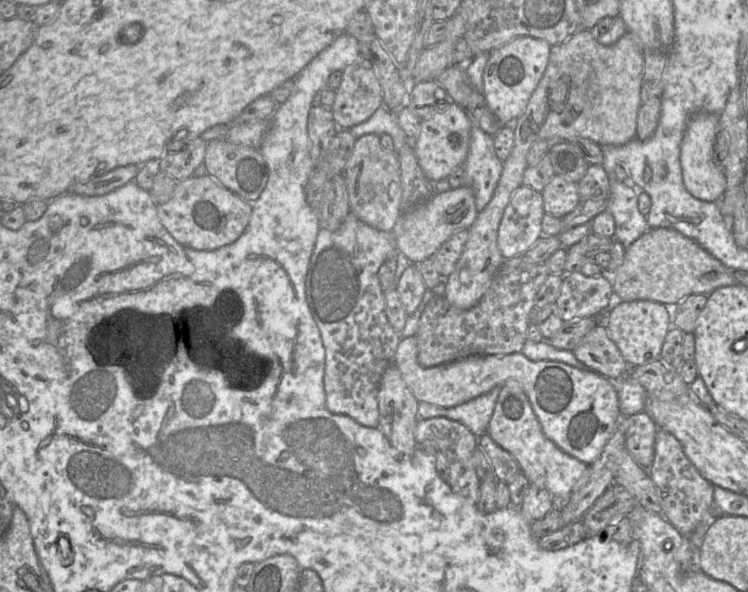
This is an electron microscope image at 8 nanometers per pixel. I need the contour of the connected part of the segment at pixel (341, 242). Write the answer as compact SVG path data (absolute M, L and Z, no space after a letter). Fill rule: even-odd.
M349 213L337 231L320 228L306 277L307 303L320 330L325 349L326 406L331 413L349 416L370 428L378 428L379 385L386 368L393 364L401 339L386 316L385 296L378 278L380 266L394 251L398 249L392 231L377 230Z

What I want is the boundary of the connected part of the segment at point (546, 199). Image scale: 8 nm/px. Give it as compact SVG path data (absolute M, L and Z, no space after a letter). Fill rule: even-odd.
M555 174L540 193L545 213L555 217L565 216L581 201L577 183L559 174Z

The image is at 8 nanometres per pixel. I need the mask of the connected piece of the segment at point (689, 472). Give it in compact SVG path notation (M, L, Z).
M658 429L656 433L654 459L647 473L661 492L662 516L688 538L699 523L710 514L714 504L714 486L701 476L687 458L681 443L663 429Z

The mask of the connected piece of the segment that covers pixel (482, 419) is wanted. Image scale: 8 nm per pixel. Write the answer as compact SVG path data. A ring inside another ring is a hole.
M496 386L485 394L453 407L442 407L420 401L418 418L446 417L462 423L476 436L480 436L487 433L487 427L501 389L502 386Z

